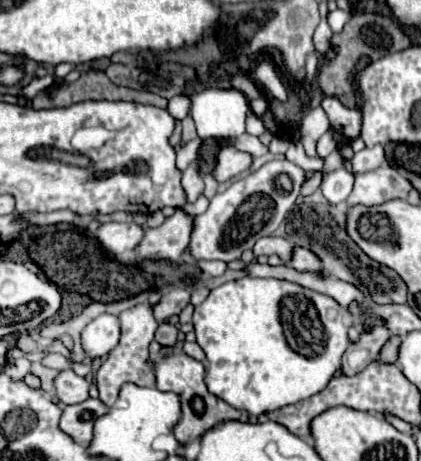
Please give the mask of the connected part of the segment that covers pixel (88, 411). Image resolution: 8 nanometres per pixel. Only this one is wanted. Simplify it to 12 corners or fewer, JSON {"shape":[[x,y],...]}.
{"shape":[[100,399],[64,407],[60,427],[90,445],[94,423],[108,407]]}

